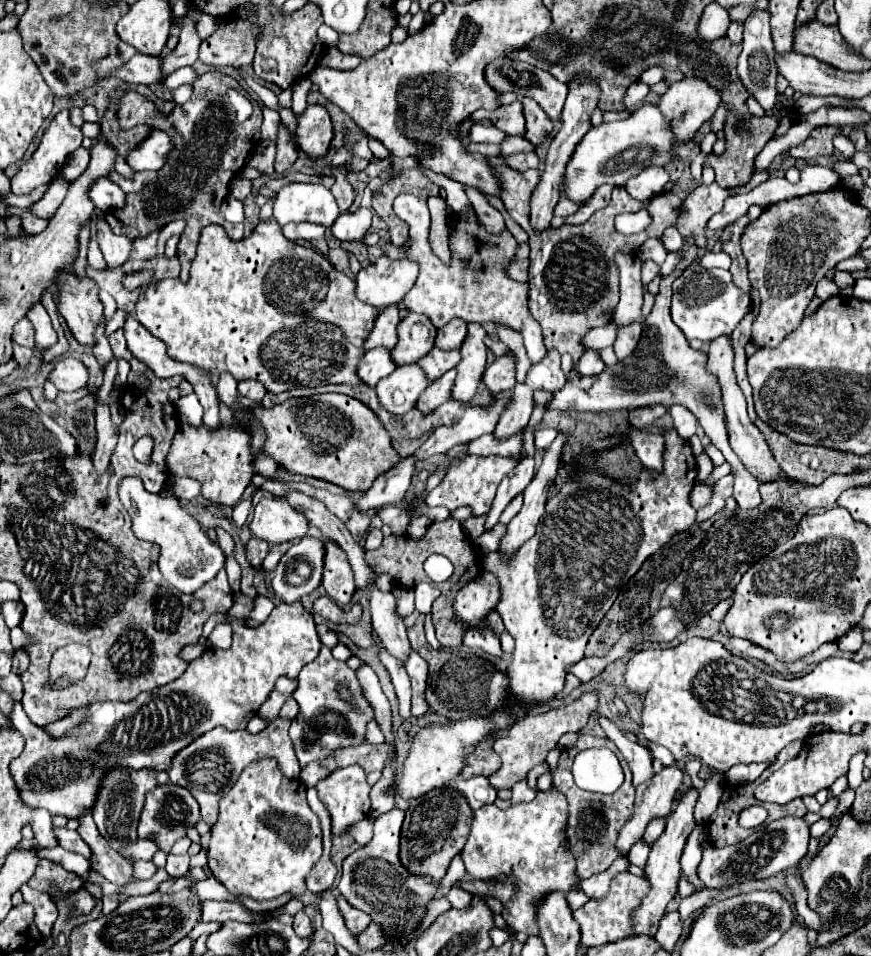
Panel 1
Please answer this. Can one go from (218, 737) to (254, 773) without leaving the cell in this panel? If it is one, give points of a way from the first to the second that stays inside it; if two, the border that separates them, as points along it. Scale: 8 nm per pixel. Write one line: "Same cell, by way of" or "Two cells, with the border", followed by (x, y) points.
Two cells, with the border (222, 797), (224, 793), (227, 793), (235, 785), (241, 772), (249, 764), (259, 760), (275, 760), (279, 770), (287, 778), (293, 780)

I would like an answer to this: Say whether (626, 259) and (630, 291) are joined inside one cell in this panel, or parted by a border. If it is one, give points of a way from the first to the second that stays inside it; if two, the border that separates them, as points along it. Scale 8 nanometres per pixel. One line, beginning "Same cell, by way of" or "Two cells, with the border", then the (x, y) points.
Same cell, by way of (625, 276)

